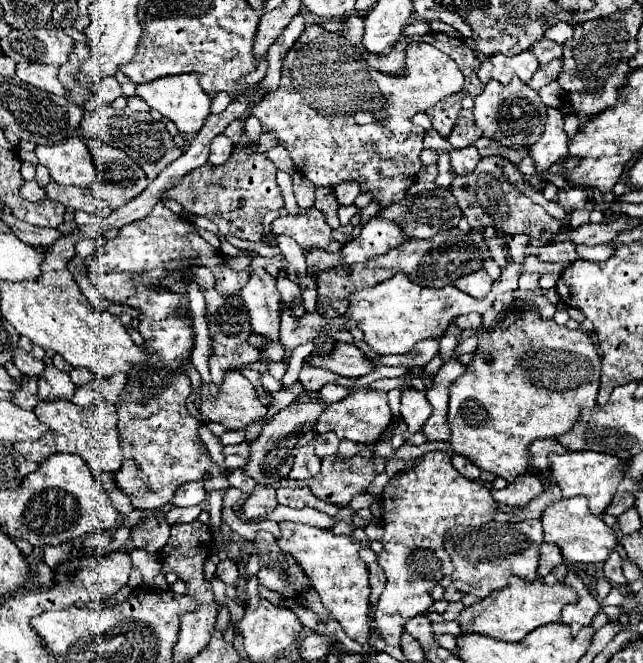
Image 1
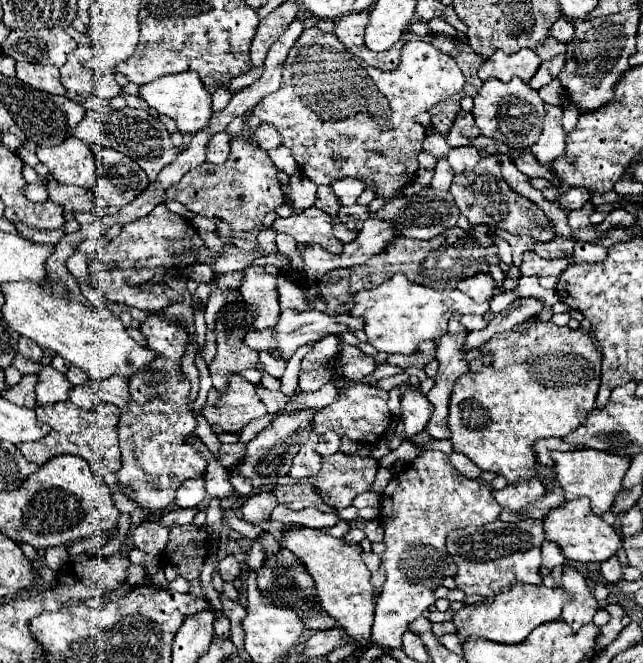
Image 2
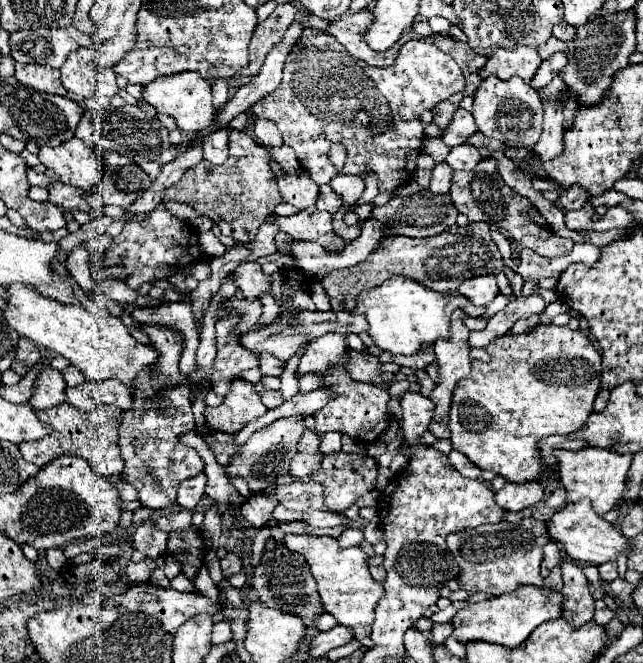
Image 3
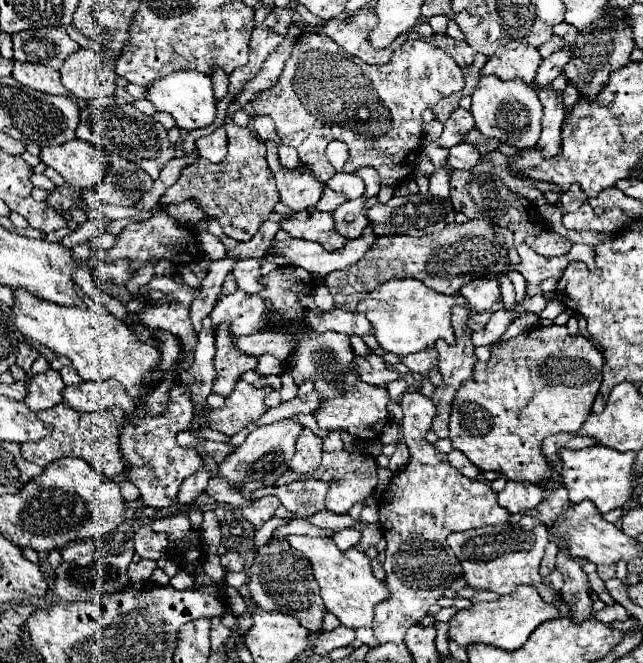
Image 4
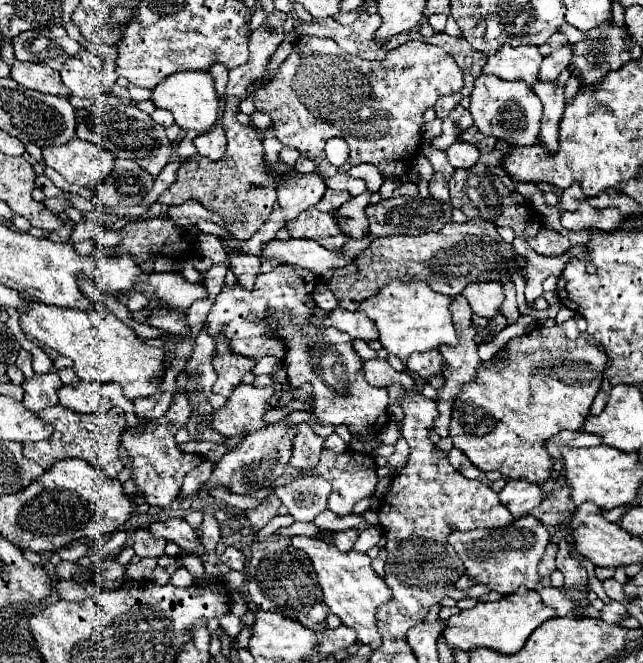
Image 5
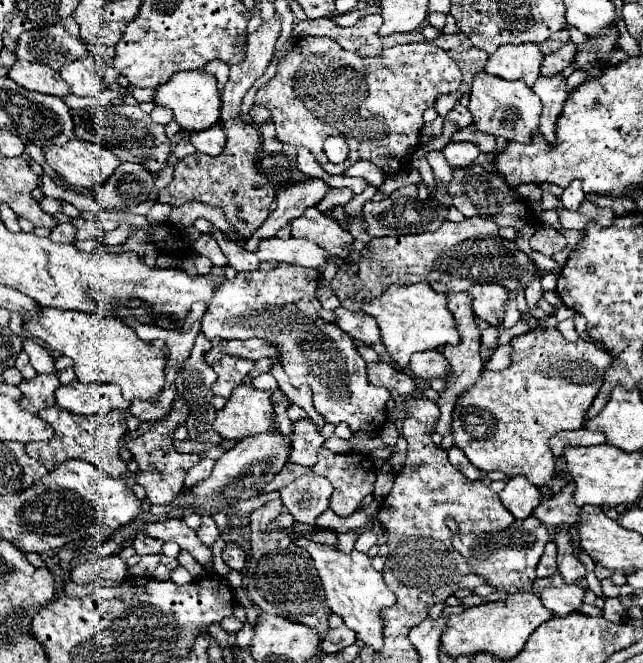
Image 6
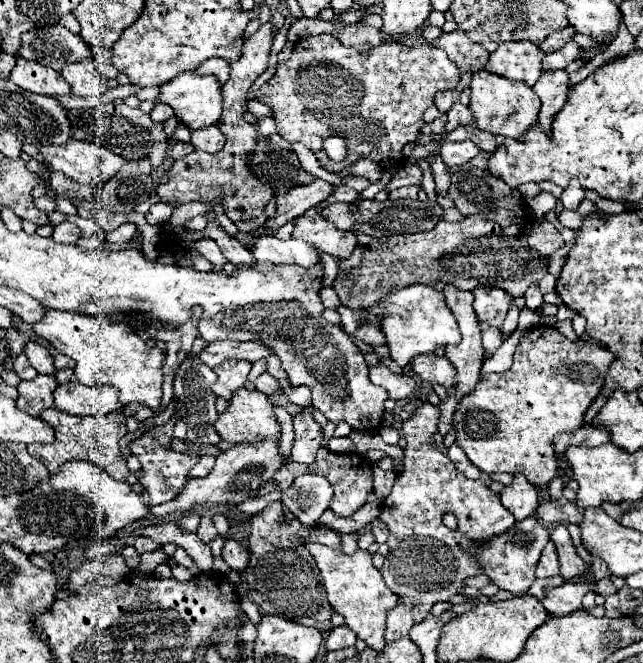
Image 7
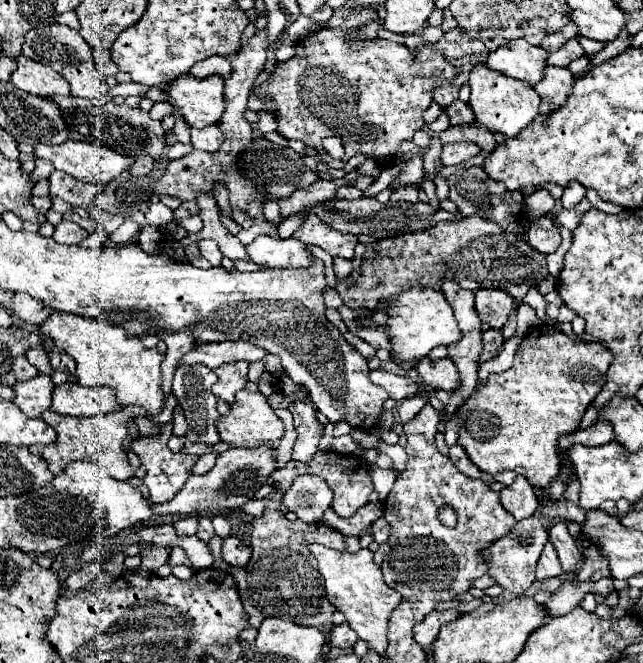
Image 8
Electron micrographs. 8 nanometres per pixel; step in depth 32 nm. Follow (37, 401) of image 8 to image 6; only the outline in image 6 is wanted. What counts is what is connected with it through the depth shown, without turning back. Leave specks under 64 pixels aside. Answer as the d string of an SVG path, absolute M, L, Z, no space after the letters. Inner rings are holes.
M38 374L32 380L24 380L20 384L22 400L20 406L32 414L38 414L40 410L56 404L56 388L60 386L60 380L56 374Z

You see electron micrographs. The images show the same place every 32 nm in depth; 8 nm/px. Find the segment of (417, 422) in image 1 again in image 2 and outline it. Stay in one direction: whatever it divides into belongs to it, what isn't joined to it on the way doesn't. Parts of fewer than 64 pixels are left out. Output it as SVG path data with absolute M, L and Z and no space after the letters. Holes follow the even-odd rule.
M408 388L402 394L402 422L404 422L406 438L412 438L414 434L422 432L432 412L434 406L428 402L428 398L420 390Z

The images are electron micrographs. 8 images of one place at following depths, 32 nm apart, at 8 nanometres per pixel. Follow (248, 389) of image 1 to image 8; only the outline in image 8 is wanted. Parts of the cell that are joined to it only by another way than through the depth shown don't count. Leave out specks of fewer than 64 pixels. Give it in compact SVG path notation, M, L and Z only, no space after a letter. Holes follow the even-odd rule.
M248 390L238 392L238 400L234 400L228 414L218 418L218 434L222 442L230 446L250 446L252 448L260 444L270 444L272 448L276 448L282 438L282 432L284 432L284 424L270 408L266 396L260 392L248 392Z

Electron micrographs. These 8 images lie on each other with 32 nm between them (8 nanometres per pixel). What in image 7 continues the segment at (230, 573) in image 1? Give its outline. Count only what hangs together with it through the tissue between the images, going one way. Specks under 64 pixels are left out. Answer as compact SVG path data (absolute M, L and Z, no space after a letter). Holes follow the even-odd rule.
M226 540L224 550L222 550L222 558L232 570L244 570L248 564L246 548L236 540Z

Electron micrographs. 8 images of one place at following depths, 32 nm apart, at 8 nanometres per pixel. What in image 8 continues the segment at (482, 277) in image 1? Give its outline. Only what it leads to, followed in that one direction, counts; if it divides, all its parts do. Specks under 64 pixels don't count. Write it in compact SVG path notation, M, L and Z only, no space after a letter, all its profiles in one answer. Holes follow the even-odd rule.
M476 290L476 312L480 316L482 322L490 324L490 328L500 330L508 316L514 312L516 308L516 300L512 296L508 296L508 292L504 290Z

